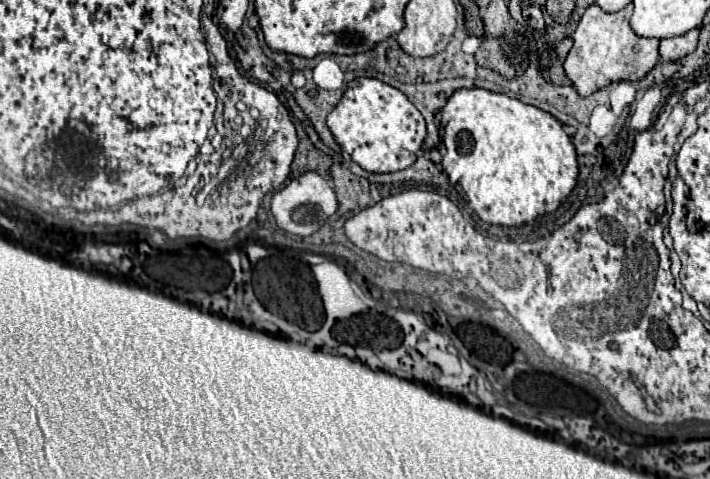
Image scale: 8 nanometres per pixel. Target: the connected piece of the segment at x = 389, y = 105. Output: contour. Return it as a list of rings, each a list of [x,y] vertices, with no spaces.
[[[364,76],[348,82],[340,102],[328,114],[328,128],[334,134],[334,140],[340,144],[340,148],[348,152],[354,162],[358,162],[366,172],[378,172],[378,174],[398,172],[408,168],[416,160],[416,152],[422,148],[422,142],[426,138],[426,124],[418,108],[394,86],[384,84],[376,78],[364,78]]]

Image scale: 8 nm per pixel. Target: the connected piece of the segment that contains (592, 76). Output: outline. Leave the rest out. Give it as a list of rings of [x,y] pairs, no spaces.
[[[592,4],[580,18],[578,28],[572,34],[574,46],[570,48],[568,58],[564,62],[566,76],[572,80],[580,96],[590,96],[592,92],[608,86],[610,82],[642,80],[660,62],[658,54],[660,40],[638,36],[628,24],[630,16],[632,16],[632,4],[612,14],[602,12],[598,4]]]

